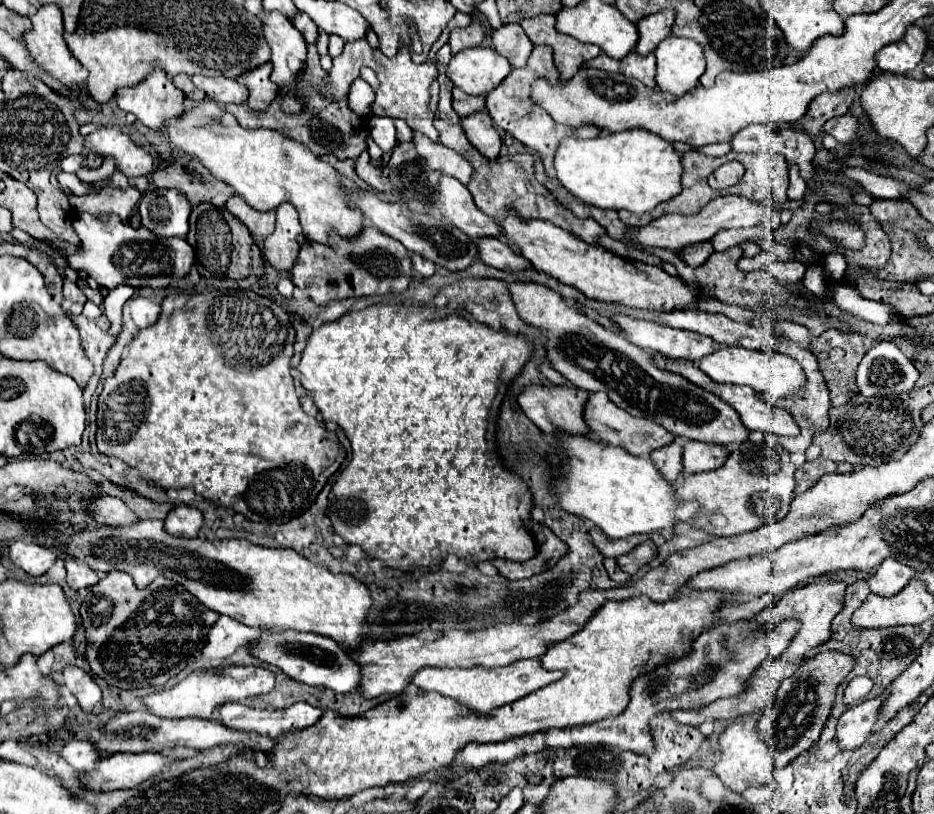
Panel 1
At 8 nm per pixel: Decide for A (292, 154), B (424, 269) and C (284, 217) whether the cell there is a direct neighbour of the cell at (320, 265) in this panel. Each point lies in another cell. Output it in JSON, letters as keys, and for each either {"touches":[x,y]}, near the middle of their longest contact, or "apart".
{"A":{"touches":[338,234]},"B":{"touches":[411,264]},"C":{"touches":[296,256]}}

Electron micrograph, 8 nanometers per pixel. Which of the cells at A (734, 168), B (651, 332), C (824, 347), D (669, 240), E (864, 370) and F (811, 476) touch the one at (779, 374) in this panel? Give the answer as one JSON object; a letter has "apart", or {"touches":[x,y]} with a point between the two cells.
{"A":"apart","B":{"touches":[707,354]},"C":"apart","D":"apart","E":"apart","F":"apart"}

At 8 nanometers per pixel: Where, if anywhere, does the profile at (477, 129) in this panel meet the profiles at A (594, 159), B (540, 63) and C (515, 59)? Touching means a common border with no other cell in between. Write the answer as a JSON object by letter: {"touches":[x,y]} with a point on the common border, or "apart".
{"A":"apart","B":{"touches":[491,117]},"C":"apart"}

